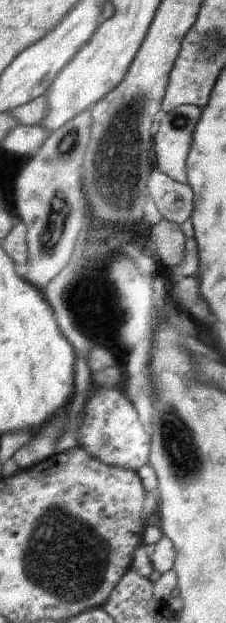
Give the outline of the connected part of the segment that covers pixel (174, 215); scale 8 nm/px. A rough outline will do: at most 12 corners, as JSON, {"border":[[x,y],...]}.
{"border":[[153,167],[146,187],[165,220],[192,216],[193,192]]}

